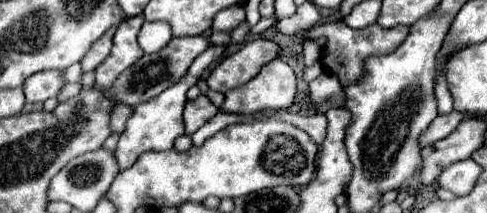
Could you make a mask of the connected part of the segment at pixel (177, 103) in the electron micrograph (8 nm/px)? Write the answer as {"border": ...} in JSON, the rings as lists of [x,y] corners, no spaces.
{"border":[[[210,46],[206,52],[202,52],[194,62],[192,66],[188,68],[188,72],[176,82],[172,84],[170,88],[166,88],[160,96],[148,100],[148,102],[142,102],[138,106],[134,106],[134,114],[128,118],[126,122],[126,128],[124,132],[120,134],[120,140],[118,140],[118,146],[116,146],[116,160],[120,162],[120,168],[124,170],[126,166],[132,166],[136,162],[136,158],[142,154],[142,152],[148,152],[148,150],[170,150],[174,146],[174,140],[178,136],[184,134],[184,124],[182,124],[182,110],[184,110],[184,104],[186,104],[186,92],[190,86],[194,86],[202,72],[222,56],[224,52],[224,46]]]}

